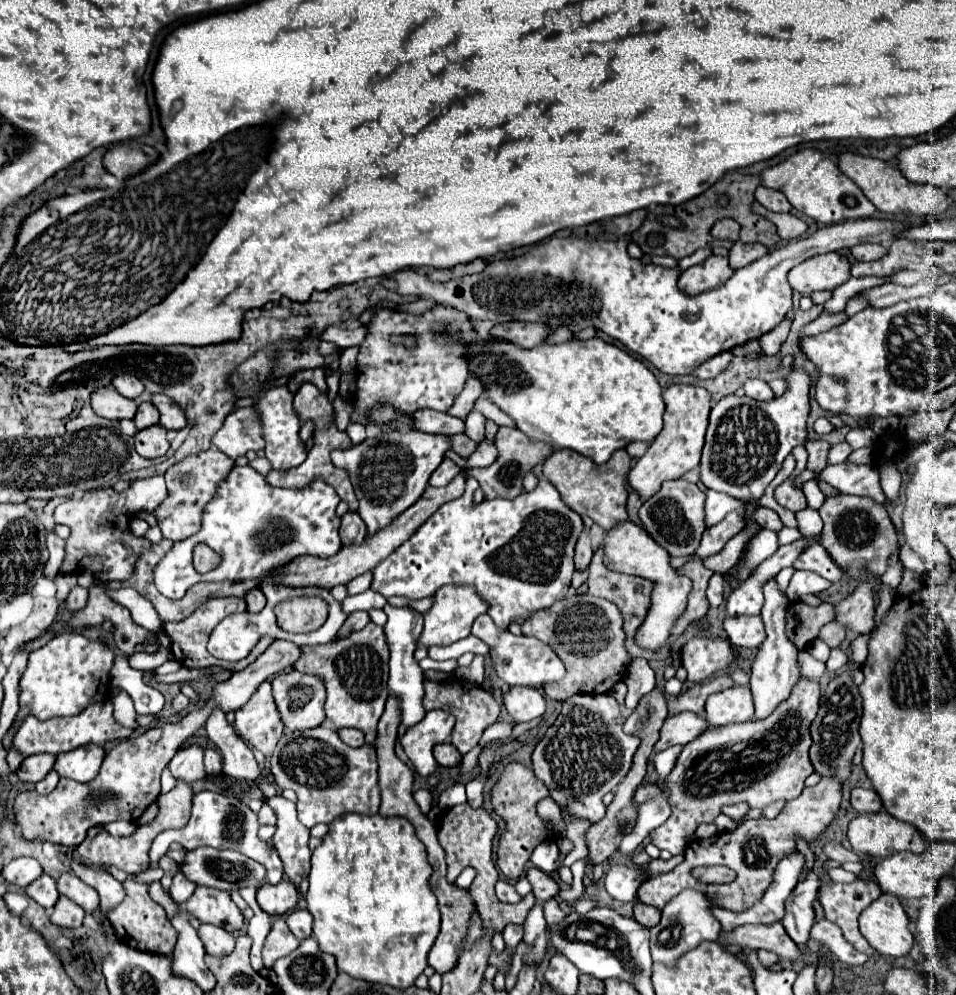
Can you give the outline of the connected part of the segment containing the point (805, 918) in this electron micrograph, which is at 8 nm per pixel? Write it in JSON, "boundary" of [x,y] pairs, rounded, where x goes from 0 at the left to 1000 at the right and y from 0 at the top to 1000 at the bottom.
{"boundary":[[[845,879],[843,885],[835,887],[822,904],[821,920],[817,925],[822,938],[835,952],[843,952],[847,946],[847,932],[851,930],[849,908],[856,897],[856,880]]]}

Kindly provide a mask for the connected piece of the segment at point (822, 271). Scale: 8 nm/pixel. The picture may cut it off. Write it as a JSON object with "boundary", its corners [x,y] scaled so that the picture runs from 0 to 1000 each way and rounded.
{"boundary":[[[879,254],[854,256],[837,266],[833,266],[824,282],[831,292],[851,294],[851,292],[870,292],[889,280],[889,262]]]}

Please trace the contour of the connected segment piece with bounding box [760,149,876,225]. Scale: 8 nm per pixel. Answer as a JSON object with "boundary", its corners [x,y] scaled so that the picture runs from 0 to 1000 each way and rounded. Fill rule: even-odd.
{"boundary":[[[837,150],[818,164],[803,168],[795,174],[795,184],[803,190],[818,192],[822,200],[828,204],[828,208],[845,218],[849,218],[856,224],[877,224],[877,222],[887,222],[887,220],[904,220],[912,218],[916,208],[912,202],[900,192],[897,186],[887,180],[877,166],[862,158],[854,150]]]}

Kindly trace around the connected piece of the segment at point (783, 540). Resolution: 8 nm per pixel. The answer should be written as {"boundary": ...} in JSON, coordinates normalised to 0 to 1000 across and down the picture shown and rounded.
{"boundary":[[[818,530],[812,538],[814,538],[814,548],[824,548],[824,546],[831,546],[837,540],[837,534],[826,532],[826,530]]]}

